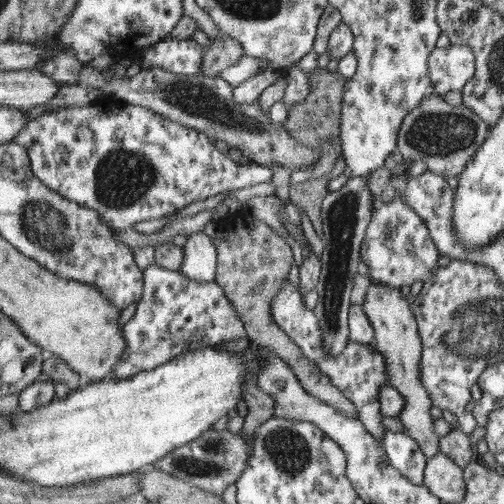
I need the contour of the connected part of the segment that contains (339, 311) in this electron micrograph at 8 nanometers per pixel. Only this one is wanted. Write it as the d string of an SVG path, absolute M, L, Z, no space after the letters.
M352 176L346 184L337 191L330 191L330 193L324 198L321 210L321 223L324 233L323 237L323 253L321 258L321 272L319 274L319 280L316 284L316 292L318 292L318 302L316 308L314 308L314 314L318 318L320 325L320 332L322 332L322 339L324 339L324 351L330 355L338 355L338 353L344 351L346 345L351 340L350 334L350 322L348 322L348 314L350 313L350 291L354 285L354 276L358 272L358 262L361 260L359 251L363 246L363 238L369 222L371 221L373 206L373 197L369 194L366 183L368 183L368 177L366 176Z

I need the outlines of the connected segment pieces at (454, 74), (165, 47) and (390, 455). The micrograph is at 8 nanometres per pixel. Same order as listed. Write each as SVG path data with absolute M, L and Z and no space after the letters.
M450 44L432 52L431 79L438 95L463 89L475 76L475 54L469 47L464 44Z
M170 37L157 42L141 56L141 71L159 67L172 74L194 74L203 71L203 48L193 39Z
M386 430L382 442L390 465L410 483L424 485L427 459L422 454L420 446L405 433L389 430Z

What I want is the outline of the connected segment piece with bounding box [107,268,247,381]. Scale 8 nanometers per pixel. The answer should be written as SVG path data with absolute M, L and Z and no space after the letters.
M155 268L146 271L144 296L123 330L128 348L116 361L116 368L112 369L107 380L124 380L156 369L192 350L247 336L239 312L215 280L190 280L182 272Z

